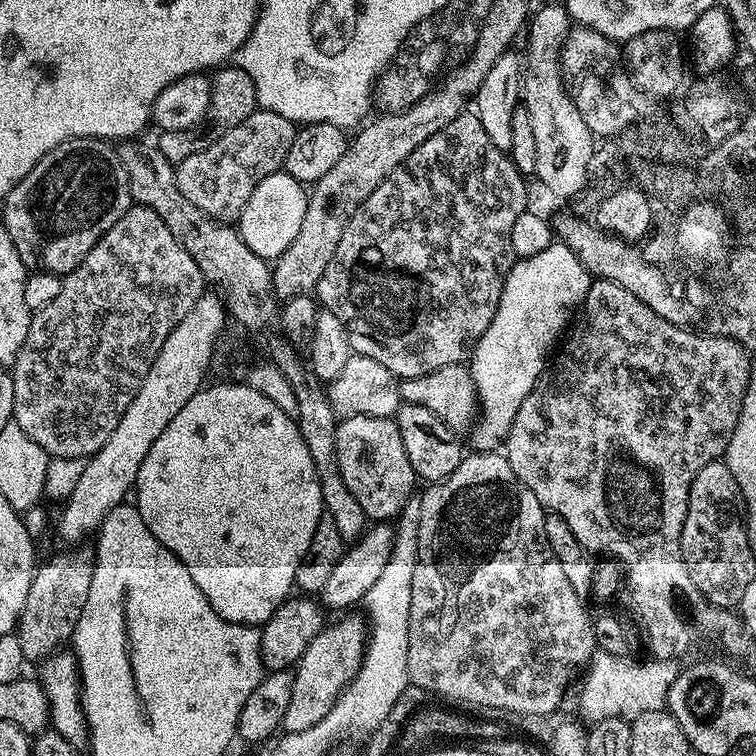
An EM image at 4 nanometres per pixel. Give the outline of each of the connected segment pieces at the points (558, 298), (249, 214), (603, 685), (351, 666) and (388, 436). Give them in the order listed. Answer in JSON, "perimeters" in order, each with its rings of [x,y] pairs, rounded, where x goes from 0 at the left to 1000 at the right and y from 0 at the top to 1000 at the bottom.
{"perimeters":[[[[731,320],[726,328],[717,331],[717,336],[706,336],[694,344],[684,343],[679,348],[671,368],[667,369],[664,394],[659,399],[653,421],[648,431],[643,431],[643,437],[630,451],[630,459],[622,467],[622,491],[632,530],[632,554],[622,571],[626,594],[649,598],[660,594],[671,583],[680,548],[685,548],[685,537],[690,537],[696,521],[701,521],[709,501],[720,491],[728,467],[737,459],[735,448],[741,443],[747,443],[759,414],[771,403],[783,373],[784,366],[779,365],[775,352],[765,347],[759,331],[739,320]]],[[[374,225],[357,230],[341,241],[331,267],[320,278],[315,292],[317,313],[341,336],[341,341],[362,347],[394,315],[394,303],[399,300],[399,288],[405,288],[405,272],[410,254],[382,228]]],[[[788,861],[771,890],[772,906],[767,910],[767,942],[765,947],[774,959],[782,960],[802,950],[837,954],[856,942],[872,942],[882,933],[884,914],[892,907],[897,888],[893,872],[841,873]]],[[[455,812],[446,825],[435,824],[405,854],[397,877],[389,884],[389,907],[384,913],[384,934],[378,938],[378,950],[373,959],[377,970],[414,967],[437,944],[450,914],[474,892],[481,878],[481,860],[487,849],[487,837],[480,819]]],[[[458,550],[446,560],[447,579],[444,599],[447,616],[458,643],[463,643],[463,653],[474,659],[474,669],[492,690],[519,690],[528,684],[540,660],[548,653],[545,646],[553,640],[550,623],[542,616],[542,606],[537,601],[537,590],[532,590],[532,574],[526,569],[522,554],[495,553],[493,550]]]]}

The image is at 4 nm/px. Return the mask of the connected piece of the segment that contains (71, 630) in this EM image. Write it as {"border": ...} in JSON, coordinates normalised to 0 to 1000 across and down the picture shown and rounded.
{"border":[[[95,722],[91,730],[79,730],[54,745],[42,762],[34,796],[21,821],[19,840],[29,849],[33,874],[56,876],[81,854],[94,848],[108,817],[108,802],[119,786],[119,769],[124,766],[127,731],[120,724]]]}

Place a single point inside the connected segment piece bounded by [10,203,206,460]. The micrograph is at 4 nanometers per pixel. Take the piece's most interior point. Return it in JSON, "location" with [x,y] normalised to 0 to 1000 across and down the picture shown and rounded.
{"location":[114,470]}

